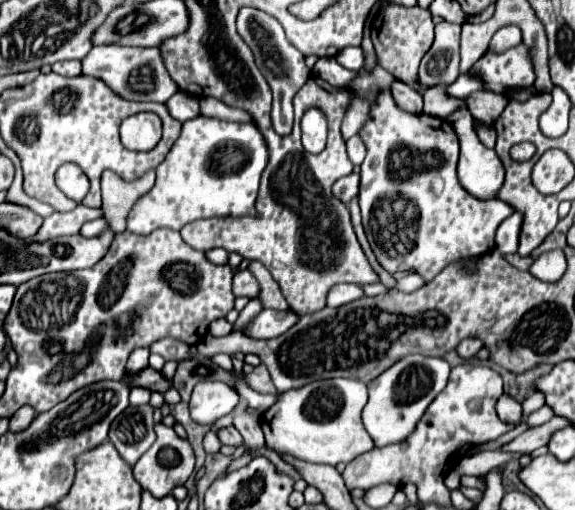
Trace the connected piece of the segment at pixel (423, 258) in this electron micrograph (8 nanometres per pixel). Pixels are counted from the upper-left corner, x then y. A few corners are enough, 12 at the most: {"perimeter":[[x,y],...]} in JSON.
{"perimeter":[[381,92],[361,138],[363,228],[429,282],[513,214],[461,190],[447,120]]}

